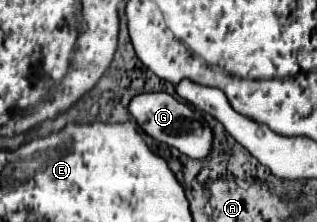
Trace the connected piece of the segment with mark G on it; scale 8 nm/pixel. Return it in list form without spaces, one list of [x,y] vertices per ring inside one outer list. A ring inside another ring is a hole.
[[[166,92],[140,94],[140,96],[132,98],[132,102],[128,106],[128,112],[136,120],[136,124],[142,128],[142,132],[146,132],[156,142],[168,144],[168,146],[180,150],[182,154],[186,154],[190,158],[208,156],[210,146],[212,146],[212,130],[210,130],[210,126],[206,124],[202,112],[198,112],[192,106],[180,102],[178,98],[174,98],[174,96],[166,94]]]

